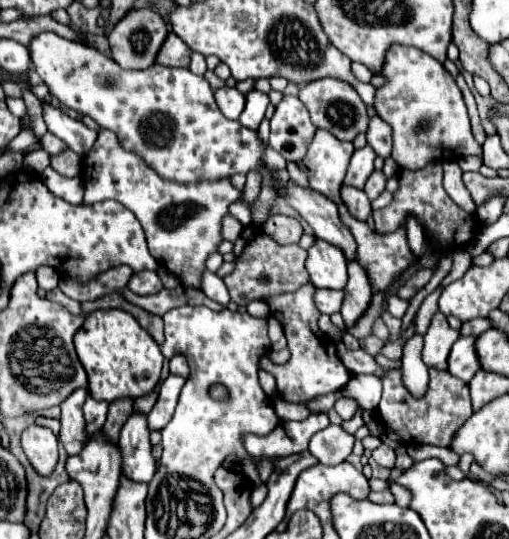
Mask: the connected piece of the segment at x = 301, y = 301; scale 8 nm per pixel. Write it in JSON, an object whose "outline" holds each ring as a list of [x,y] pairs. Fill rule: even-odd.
{"outline":[[[307,283],[293,293],[275,295],[273,299],[263,299],[269,305],[271,315],[283,327],[287,347],[291,351],[291,359],[283,365],[275,365],[267,356],[263,356],[259,367],[275,377],[277,390],[283,395],[281,397],[291,403],[307,403],[313,397],[327,395],[331,391],[339,391],[347,385],[347,381],[351,377],[349,369],[337,359],[335,343],[327,335],[317,332],[321,313],[317,311],[317,307],[313,303],[313,291],[315,291],[315,287],[311,283]]]}

